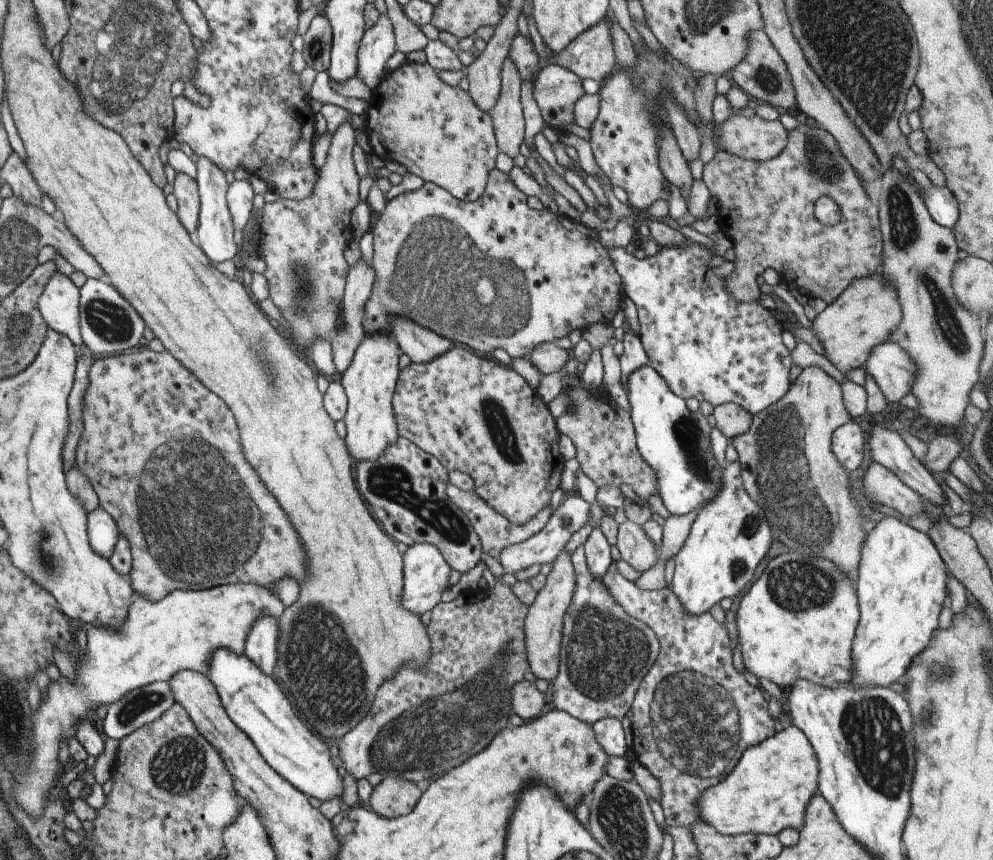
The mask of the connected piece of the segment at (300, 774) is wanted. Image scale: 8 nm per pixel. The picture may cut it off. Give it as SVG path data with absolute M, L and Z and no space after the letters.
M226 648L212 652L212 658L208 660L208 674L205 675L216 688L230 720L248 734L264 760L282 778L320 802L341 799L344 794L343 777L336 771L330 749L320 735L316 736L298 718L290 700L274 678L266 676L246 655L234 654Z

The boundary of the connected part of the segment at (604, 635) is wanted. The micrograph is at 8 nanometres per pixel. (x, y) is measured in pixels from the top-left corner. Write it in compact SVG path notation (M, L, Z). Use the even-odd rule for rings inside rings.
M583 547L576 549L571 561L575 572L575 589L571 605L564 615L559 671L552 684L552 702L558 710L589 724L608 717L622 720L632 708L644 675L648 674L660 654L660 642L650 626L626 614L626 610L612 598L602 579L598 580L590 574Z

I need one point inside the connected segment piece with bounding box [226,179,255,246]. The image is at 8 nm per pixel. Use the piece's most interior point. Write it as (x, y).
(240, 196)

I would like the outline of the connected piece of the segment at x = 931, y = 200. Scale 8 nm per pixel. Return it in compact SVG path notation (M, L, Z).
M932 185L930 188L924 188L921 186L920 196L924 198L924 204L934 222L954 232L954 226L960 218L959 204L948 187L936 188Z

